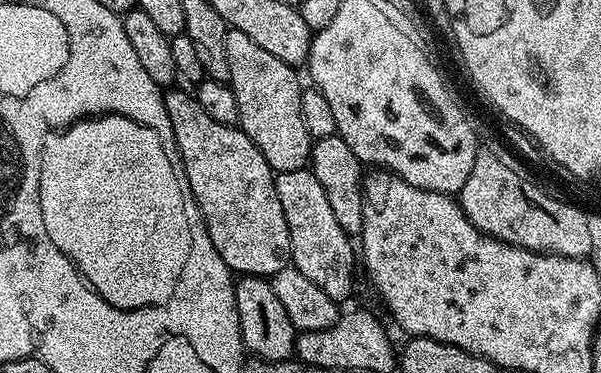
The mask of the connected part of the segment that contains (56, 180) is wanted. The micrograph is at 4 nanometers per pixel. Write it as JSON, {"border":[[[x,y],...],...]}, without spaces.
{"border":[[[94,115],[93,117],[83,117],[73,121],[68,127],[52,131],[49,141],[42,144],[38,150],[40,156],[40,175],[38,186],[40,210],[38,221],[44,222],[46,242],[50,243],[50,248],[63,255],[70,263],[74,263],[83,276],[99,287],[100,293],[109,297],[116,305],[135,305],[140,302],[141,291],[135,288],[135,267],[145,269],[148,273],[155,271],[169,271],[176,273],[181,266],[184,266],[189,257],[190,233],[202,224],[203,214],[199,211],[197,201],[191,191],[183,191],[183,162],[181,157],[171,159],[171,153],[167,152],[166,143],[162,142],[156,131],[148,126],[141,125],[131,118],[120,115]]]}

